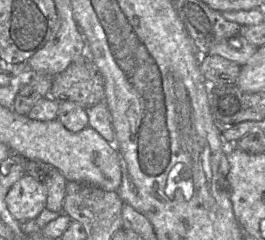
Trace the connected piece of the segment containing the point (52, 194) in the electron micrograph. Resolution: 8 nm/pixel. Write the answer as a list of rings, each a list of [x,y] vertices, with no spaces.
[[[28,160],[26,174],[39,180],[47,190],[46,209],[52,212],[63,212],[63,202],[66,192],[67,180],[64,175],[51,164]]]

